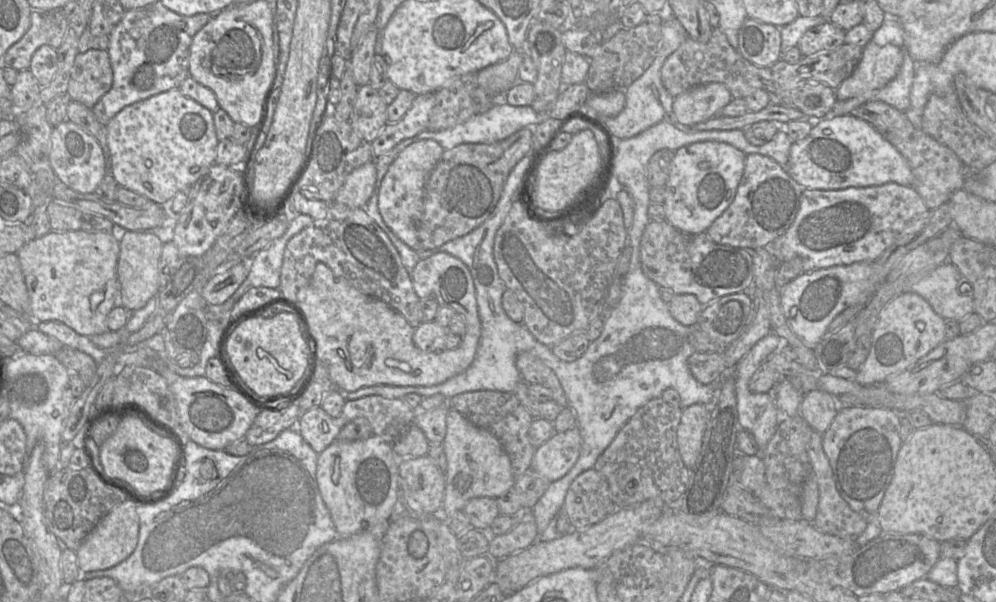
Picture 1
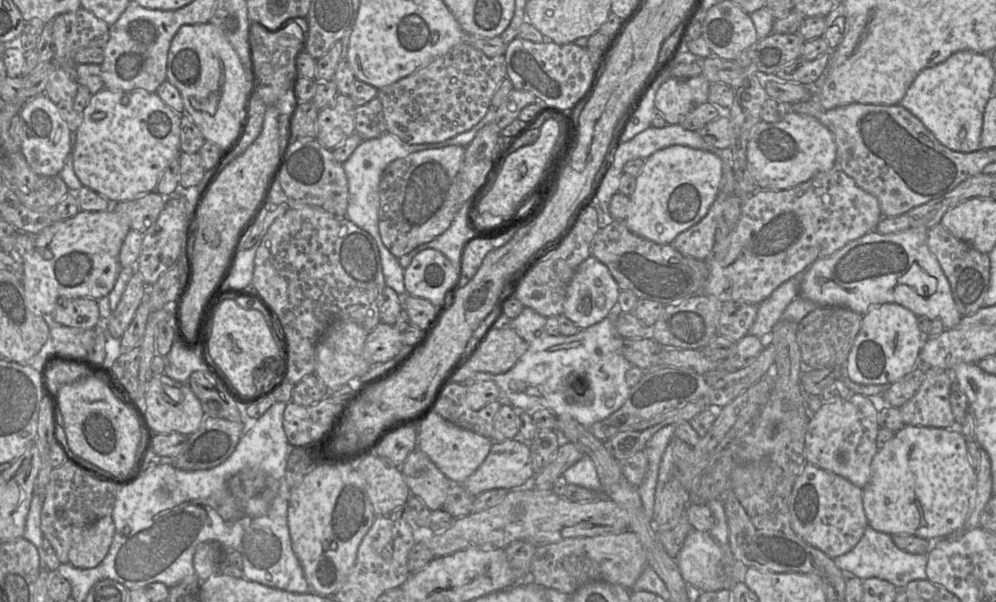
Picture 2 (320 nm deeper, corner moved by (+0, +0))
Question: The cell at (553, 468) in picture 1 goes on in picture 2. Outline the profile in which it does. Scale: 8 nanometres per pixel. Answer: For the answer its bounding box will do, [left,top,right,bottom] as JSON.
[462,439,535,496]

